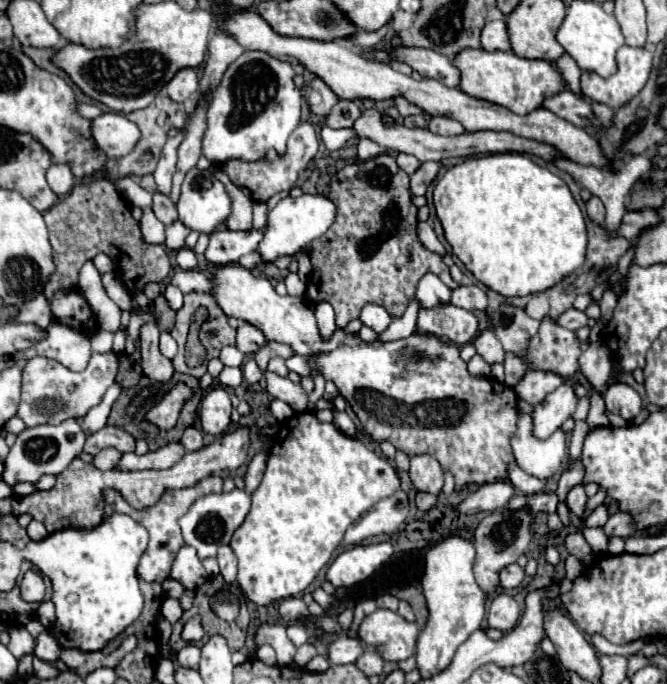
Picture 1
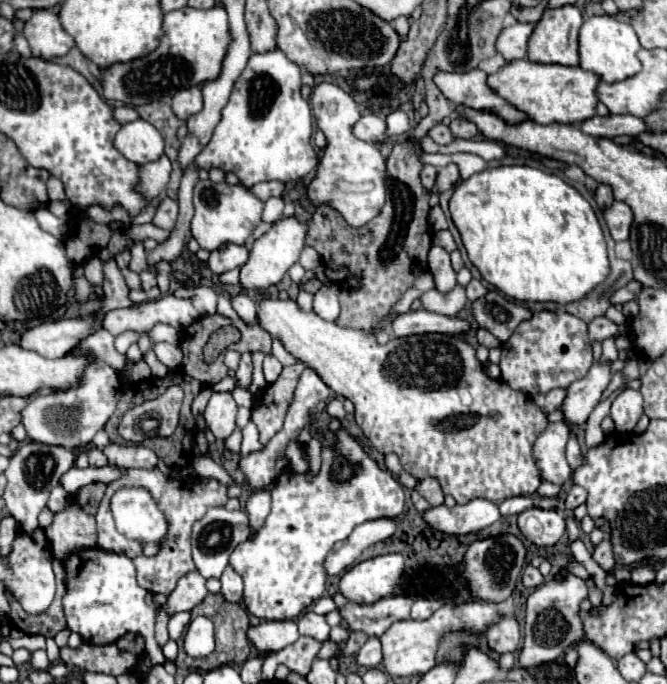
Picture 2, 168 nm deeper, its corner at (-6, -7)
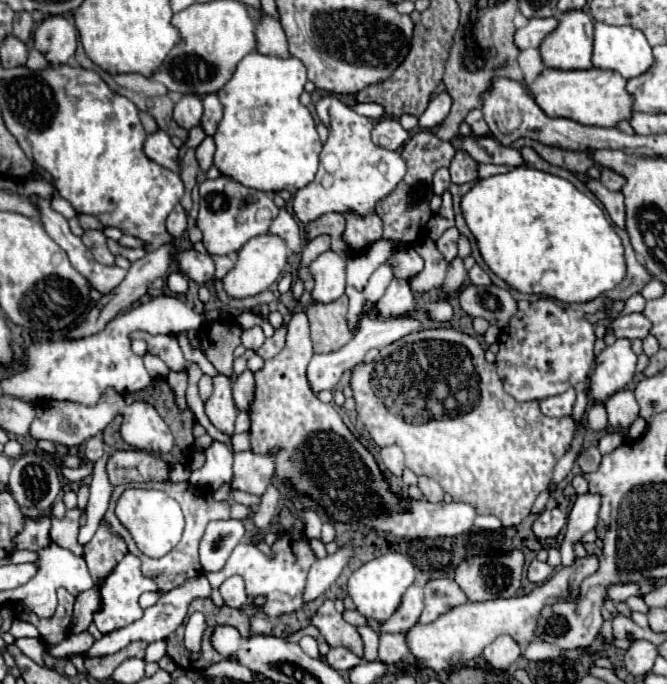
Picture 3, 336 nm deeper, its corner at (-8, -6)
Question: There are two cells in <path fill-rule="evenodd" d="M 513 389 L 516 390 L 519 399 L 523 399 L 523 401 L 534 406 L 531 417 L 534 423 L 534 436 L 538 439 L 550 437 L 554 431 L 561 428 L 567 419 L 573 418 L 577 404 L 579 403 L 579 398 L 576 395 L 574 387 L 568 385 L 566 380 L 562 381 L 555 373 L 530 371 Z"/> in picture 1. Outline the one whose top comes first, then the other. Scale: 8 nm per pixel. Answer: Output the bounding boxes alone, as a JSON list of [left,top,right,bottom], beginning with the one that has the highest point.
[[513,371,561,406],[531,380,578,439]]

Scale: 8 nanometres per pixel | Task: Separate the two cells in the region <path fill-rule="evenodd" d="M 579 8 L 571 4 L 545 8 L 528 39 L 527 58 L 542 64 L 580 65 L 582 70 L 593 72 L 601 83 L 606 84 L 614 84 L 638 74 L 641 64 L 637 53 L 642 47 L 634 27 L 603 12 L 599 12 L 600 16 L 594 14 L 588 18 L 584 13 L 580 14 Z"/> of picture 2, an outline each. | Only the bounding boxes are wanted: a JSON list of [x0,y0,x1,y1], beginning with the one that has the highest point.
[[527,4,585,66],[578,12,642,84]]

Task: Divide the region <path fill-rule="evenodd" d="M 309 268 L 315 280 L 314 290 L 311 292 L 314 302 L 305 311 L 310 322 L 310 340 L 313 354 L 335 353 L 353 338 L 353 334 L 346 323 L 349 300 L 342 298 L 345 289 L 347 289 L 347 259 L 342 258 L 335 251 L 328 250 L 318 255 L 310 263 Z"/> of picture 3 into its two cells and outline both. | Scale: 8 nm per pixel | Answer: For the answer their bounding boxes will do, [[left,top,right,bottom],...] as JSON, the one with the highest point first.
[[310,251,347,304],[305,298,353,354]]

